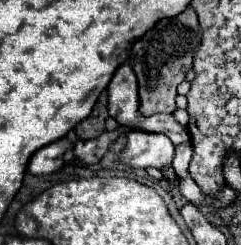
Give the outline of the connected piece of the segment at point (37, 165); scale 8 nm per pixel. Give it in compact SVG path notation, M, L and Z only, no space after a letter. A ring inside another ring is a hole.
M61 138L41 150L37 150L29 162L29 172L35 176L41 174L51 174L55 170L59 170L63 166L63 156L67 150L73 148L73 142L69 142L67 138Z

